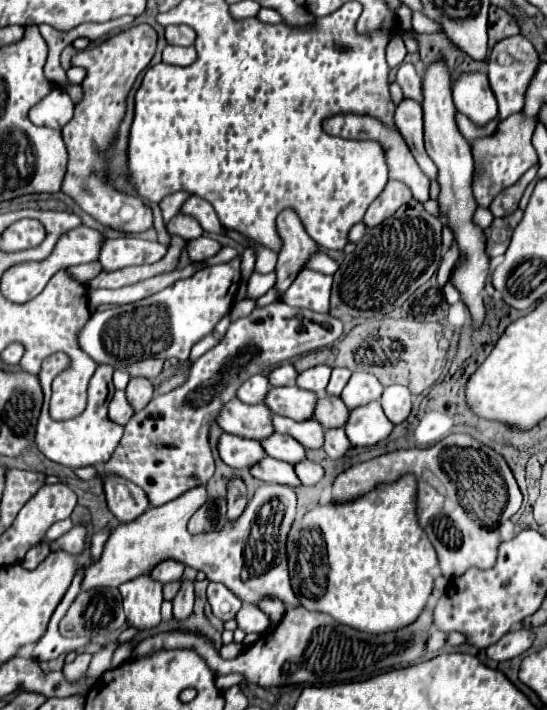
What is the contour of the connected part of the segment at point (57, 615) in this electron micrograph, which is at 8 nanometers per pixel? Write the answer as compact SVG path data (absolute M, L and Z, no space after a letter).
M57 608L51 616L51 622L49 622L49 628L45 632L45 636L35 644L33 650L37 650L37 654L33 652L31 658L37 662L43 662L43 660L55 660L59 654L65 654L65 652L71 652L71 650L77 650L81 646L85 646L89 642L87 636L83 638L63 638L59 632L57 632L57 624L61 620L61 610Z

